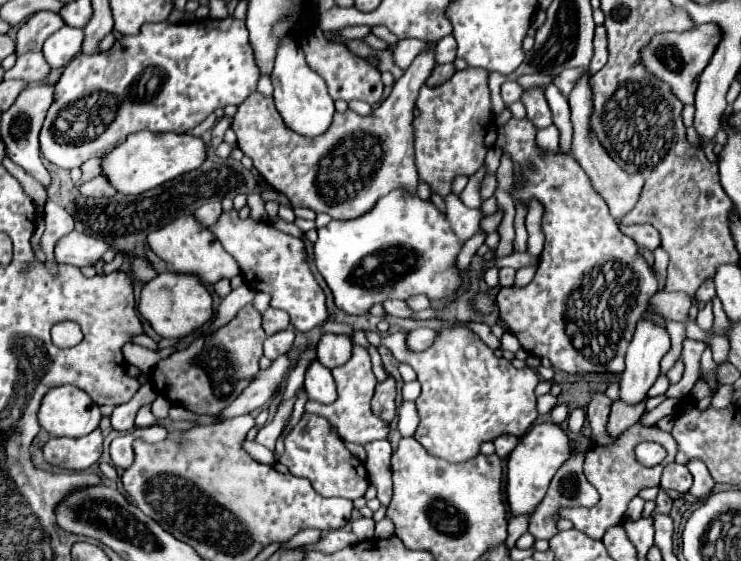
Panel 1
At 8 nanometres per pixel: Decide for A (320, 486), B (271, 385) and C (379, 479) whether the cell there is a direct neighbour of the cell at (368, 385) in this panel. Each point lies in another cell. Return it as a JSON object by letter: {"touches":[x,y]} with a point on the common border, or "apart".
{"A":{"touches":[319,415]},"B":"apart","C":{"touches":[375,440]}}

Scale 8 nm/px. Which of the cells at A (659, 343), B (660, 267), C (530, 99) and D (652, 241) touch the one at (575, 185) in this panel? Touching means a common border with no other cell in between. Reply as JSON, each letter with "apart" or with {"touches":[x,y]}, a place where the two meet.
{"A":{"touches":[629,344]},"B":{"touches":[656,277]},"C":{"touches":[532,123]},"D":{"touches":[627,234]}}

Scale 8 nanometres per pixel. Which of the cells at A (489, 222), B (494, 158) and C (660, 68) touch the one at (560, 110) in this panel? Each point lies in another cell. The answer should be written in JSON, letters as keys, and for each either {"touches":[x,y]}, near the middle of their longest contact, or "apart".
{"A":"apart","B":"apart","C":"apart"}

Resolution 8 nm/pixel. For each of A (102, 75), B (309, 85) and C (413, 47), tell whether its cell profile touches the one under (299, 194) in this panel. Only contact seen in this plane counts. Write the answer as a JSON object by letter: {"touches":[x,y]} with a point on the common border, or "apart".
{"A":{"touches":[246,97]},"B":{"touches":[293,130]},"C":{"touches":[415,56]}}

